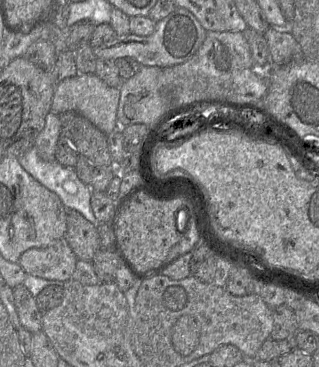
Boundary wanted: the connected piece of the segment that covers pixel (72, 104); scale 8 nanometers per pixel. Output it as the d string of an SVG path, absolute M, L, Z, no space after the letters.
M78 73L56 84L52 100L51 111L60 114L66 111L74 111L94 124L106 135L112 133L117 127L117 110L120 100L120 89L110 87L95 73Z

